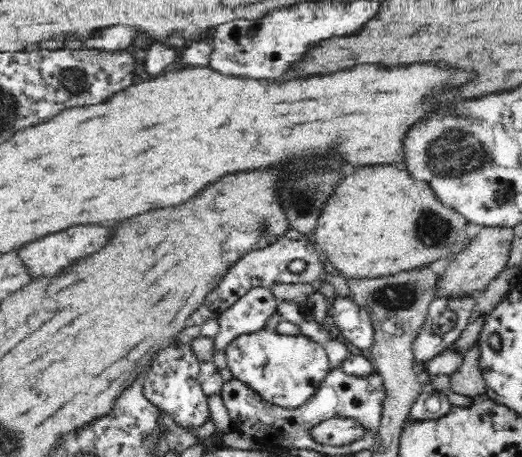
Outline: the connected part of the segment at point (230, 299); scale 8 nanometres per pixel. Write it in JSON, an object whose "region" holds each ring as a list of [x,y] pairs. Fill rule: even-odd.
{"region":[[[289,228],[283,236],[279,236],[273,244],[265,248],[255,250],[245,254],[229,272],[223,276],[223,280],[213,289],[202,302],[211,312],[219,314],[231,308],[239,298],[245,296],[249,290],[255,287],[271,288],[277,283],[295,284],[295,283],[312,283],[319,275],[323,274],[323,258],[318,249],[311,243],[305,234]],[[293,260],[303,260],[306,262],[307,269],[303,270],[300,275],[294,275],[289,270],[289,262]]]}

